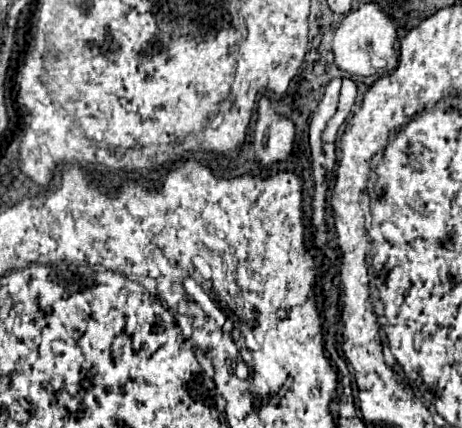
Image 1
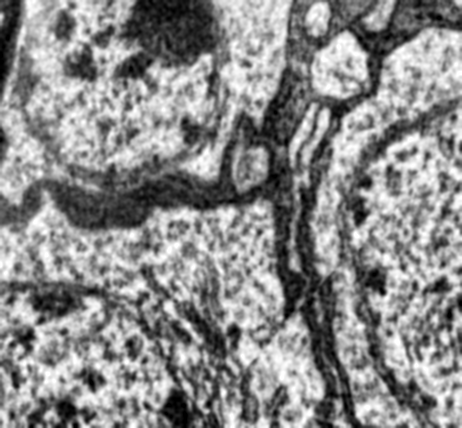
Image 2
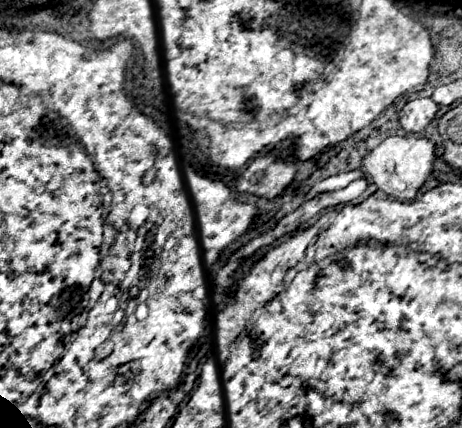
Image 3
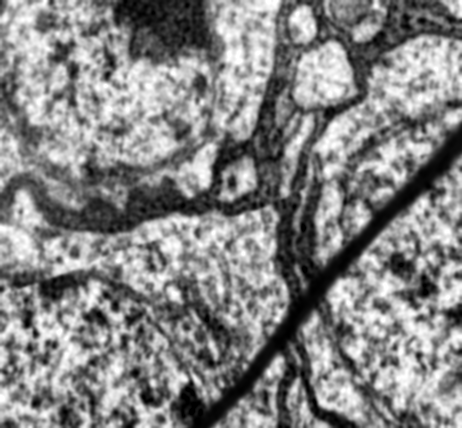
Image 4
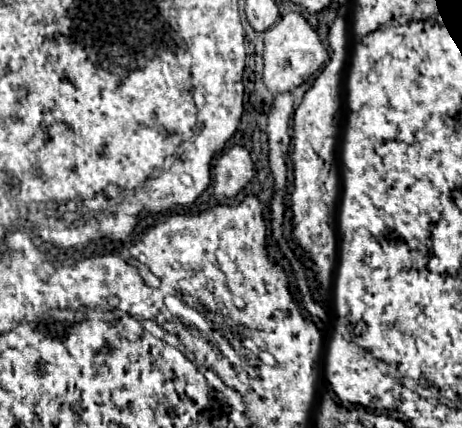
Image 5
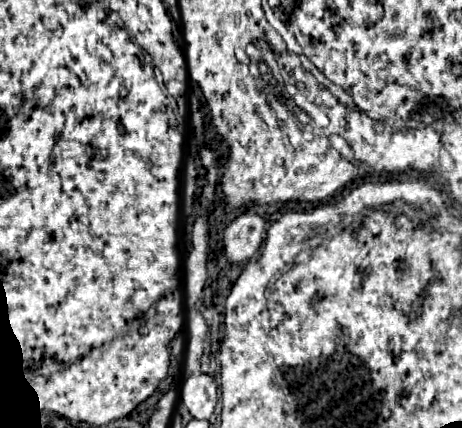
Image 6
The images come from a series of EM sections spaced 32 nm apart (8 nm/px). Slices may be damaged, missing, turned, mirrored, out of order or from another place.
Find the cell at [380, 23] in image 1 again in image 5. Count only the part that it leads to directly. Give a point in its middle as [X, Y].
[293, 51]

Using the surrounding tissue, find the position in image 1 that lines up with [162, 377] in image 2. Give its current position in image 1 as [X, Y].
[182, 355]

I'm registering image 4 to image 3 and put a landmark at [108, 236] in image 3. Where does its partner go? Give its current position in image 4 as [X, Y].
[169, 331]

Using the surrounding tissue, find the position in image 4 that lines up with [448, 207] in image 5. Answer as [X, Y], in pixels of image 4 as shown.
[459, 249]

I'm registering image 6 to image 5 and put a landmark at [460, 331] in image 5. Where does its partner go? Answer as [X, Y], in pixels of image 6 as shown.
[43, 51]

